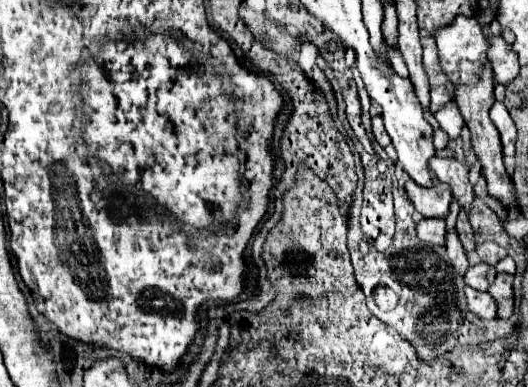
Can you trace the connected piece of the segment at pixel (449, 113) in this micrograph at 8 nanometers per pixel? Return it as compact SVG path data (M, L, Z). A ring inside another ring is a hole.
M449 101L447 105L443 105L443 107L435 113L435 119L439 121L439 125L447 131L447 135L449 135L451 139L459 137L461 129L465 127L463 117L461 117L461 113L459 113L455 101Z

